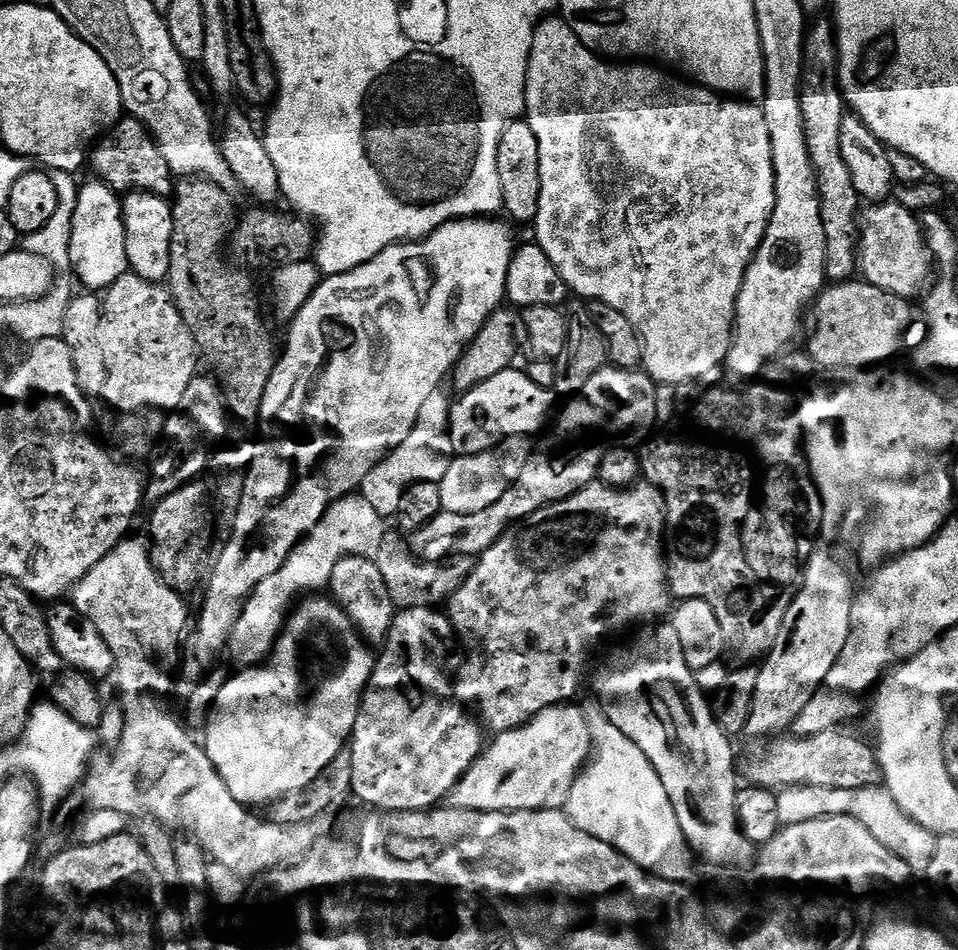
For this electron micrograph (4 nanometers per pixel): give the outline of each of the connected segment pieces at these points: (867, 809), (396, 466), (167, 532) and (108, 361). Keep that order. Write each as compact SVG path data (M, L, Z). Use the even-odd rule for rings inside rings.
M802 786L783 789L778 795L778 818L781 825L814 822L827 816L849 816L862 822L862 826L866 826L866 830L870 830L870 834L874 834L874 838L878 838L878 842L882 842L886 850L902 858L902 862L906 862L913 873L927 874L930 870L930 861L934 858L934 846L938 839L936 833L914 822L914 818L906 815L902 806L898 806L898 802L894 802L894 798L883 787L826 790L825 787Z
M441 390L430 394L430 398L426 398L422 410L418 413L418 422L414 422L414 426L410 430L410 434L406 434L406 442L402 442L393 452L389 452L370 474L366 474L366 478L360 483L358 489L359 495L366 498L366 502L370 502L370 506L374 506L374 510L378 510L378 514L385 518L395 517L398 510L398 501L401 500L402 494L412 484L418 482L438 482L446 474L446 470L450 470L454 453L452 450L452 433L450 431L450 399L446 394L447 391Z
M193 482L182 486L182 490L162 498L162 502L154 505L151 511L150 551L154 566L160 572L160 579L165 580L175 592L189 594L195 590L196 583L204 572L204 559L212 544L214 508L210 503L209 485L207 488L204 482Z
M129 271L122 278L118 278L118 282L114 282L110 287L97 291L95 294L84 295L88 296L77 295L68 303L64 335L62 337L66 342L66 346L72 351L72 361L76 367L76 377L80 383L80 388L89 400L97 405L105 404L112 411L112 424L116 427L117 434L125 436L125 450L128 452L144 452L148 448L148 443L152 439L155 441L163 433L166 414L175 410L178 402L182 402L182 397L186 395L186 386L190 386L190 382L198 374L198 368L196 368L196 360L198 361L196 343L186 326L186 322L182 322L182 314L178 314L178 306L172 301L171 292L168 291L163 283L152 284L146 278L138 278L132 271Z

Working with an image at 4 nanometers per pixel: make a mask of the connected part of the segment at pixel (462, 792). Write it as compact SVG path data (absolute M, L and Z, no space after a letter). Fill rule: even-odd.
M572 702L567 704L555 704L553 708L547 708L538 713L529 724L524 724L522 727L515 728L509 732L499 733L499 735L493 739L496 741L494 741L493 744L491 741L491 743L485 747L478 759L470 766L468 773L456 783L454 790L448 796L447 803L453 808L461 808L462 810L470 810L471 812L533 812L534 810L546 810L547 808L563 809L565 805L567 805L568 795L574 786L576 777L584 771L584 765L588 763L594 747L592 742L592 725L588 722L585 709L583 707L581 709L575 708L576 706L577 705Z

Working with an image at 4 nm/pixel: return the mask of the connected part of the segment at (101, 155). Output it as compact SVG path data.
M121 119L120 123L91 149L90 168L91 164L96 171L93 172L95 179L101 180L118 194L152 192L155 196L165 198L173 195L174 177L170 166L166 164L166 158L160 153L151 132L140 120Z

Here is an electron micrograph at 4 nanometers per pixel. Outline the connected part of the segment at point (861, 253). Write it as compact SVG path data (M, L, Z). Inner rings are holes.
M872 202L859 213L858 272L867 284L905 298L919 297L933 279L932 260L934 253L924 238L917 213L895 202Z

